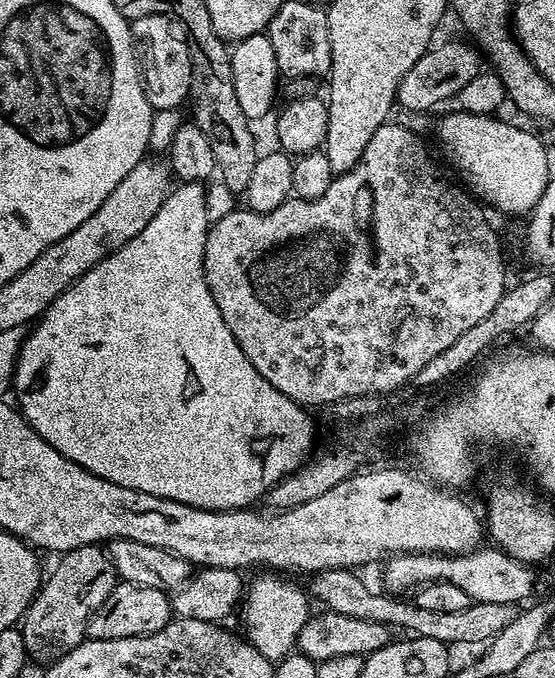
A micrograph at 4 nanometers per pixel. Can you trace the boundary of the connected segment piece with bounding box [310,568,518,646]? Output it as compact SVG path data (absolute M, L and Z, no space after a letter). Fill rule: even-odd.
M331 568L325 572L317 572L311 577L312 588L310 596L313 601L321 600L327 611L343 614L346 617L362 618L363 621L382 622L391 627L402 628L403 633L422 638L434 638L438 642L449 646L455 644L480 644L487 645L512 621L518 608L515 604L502 602L469 602L466 610L426 610L414 602L408 604L404 598L391 596L385 593L372 592L367 584L353 569Z

